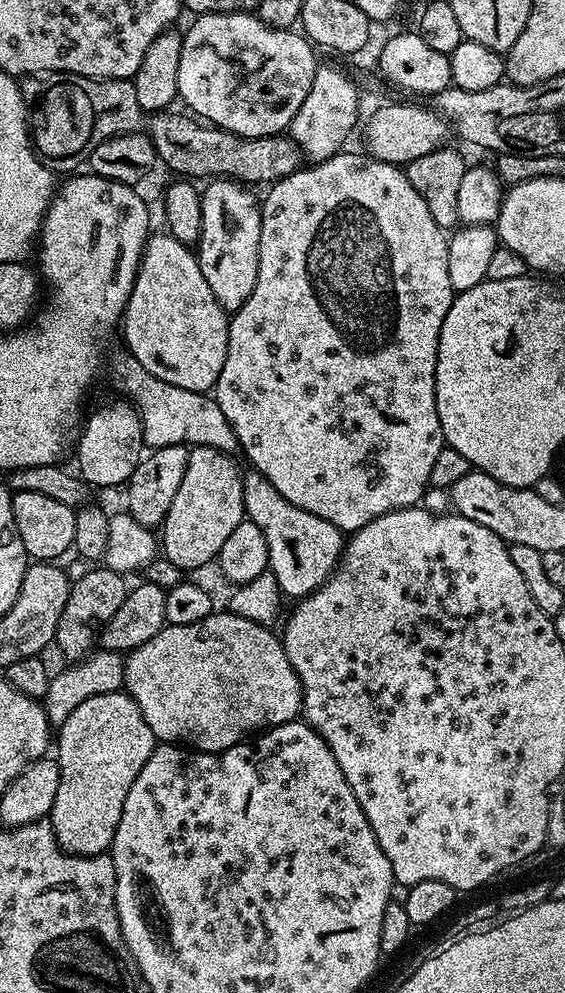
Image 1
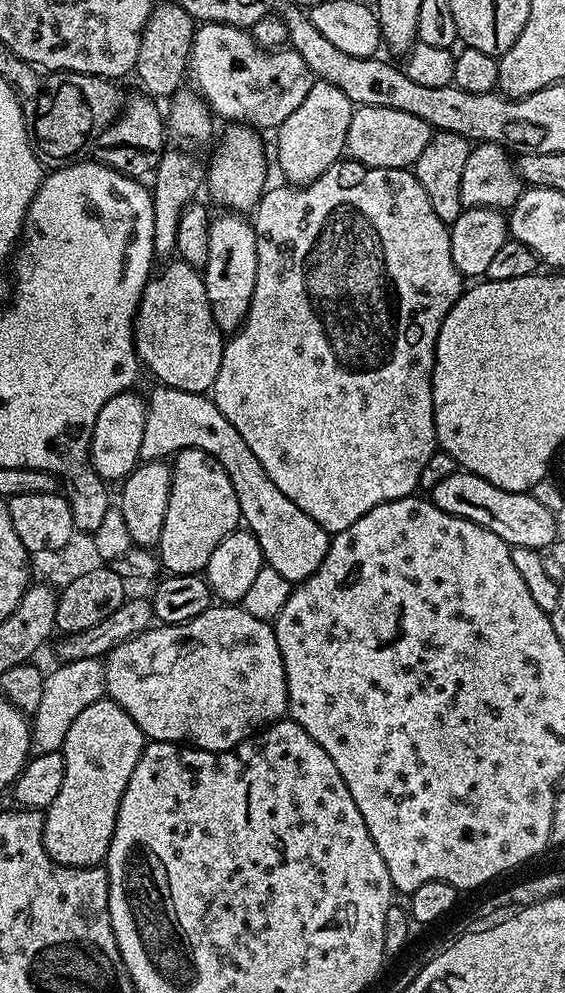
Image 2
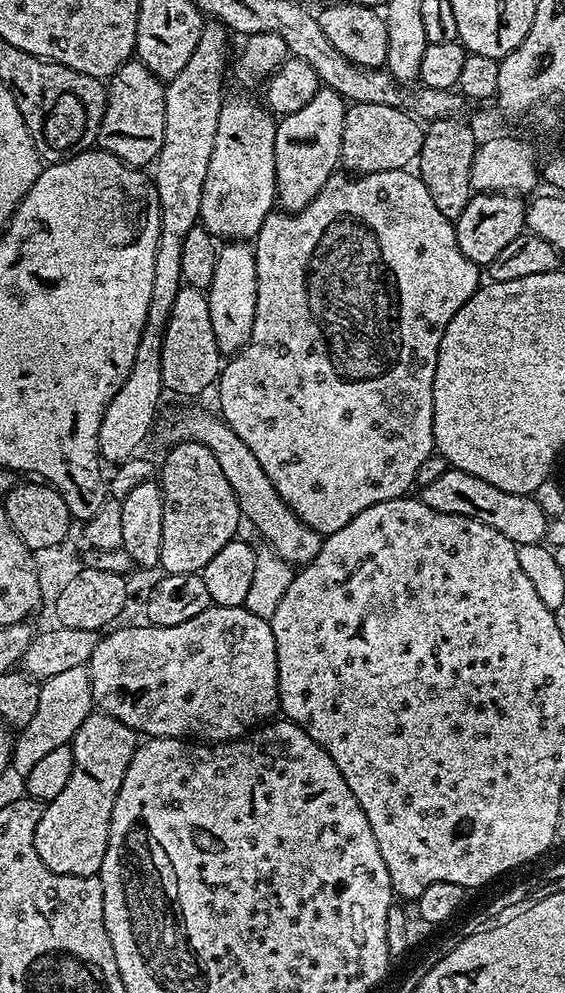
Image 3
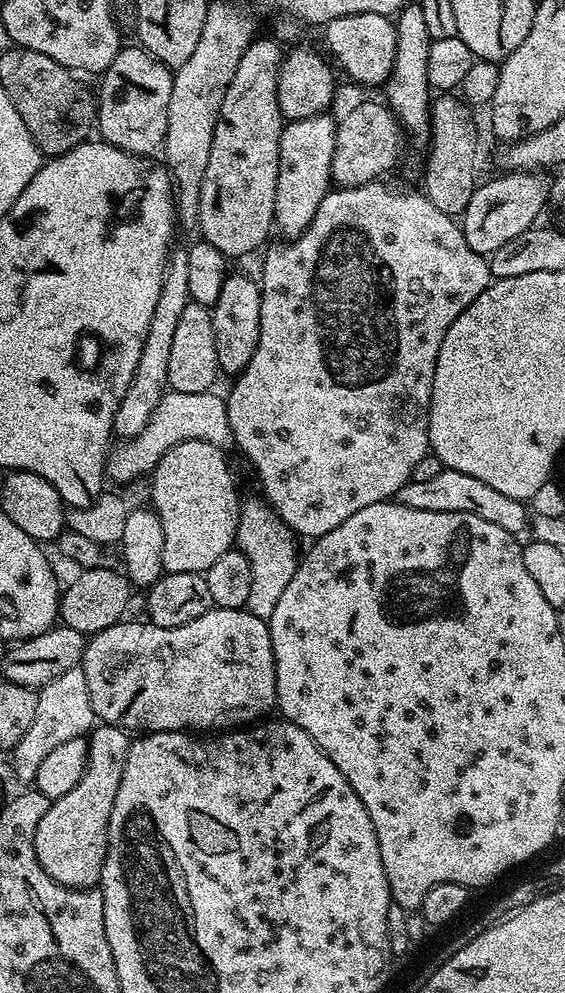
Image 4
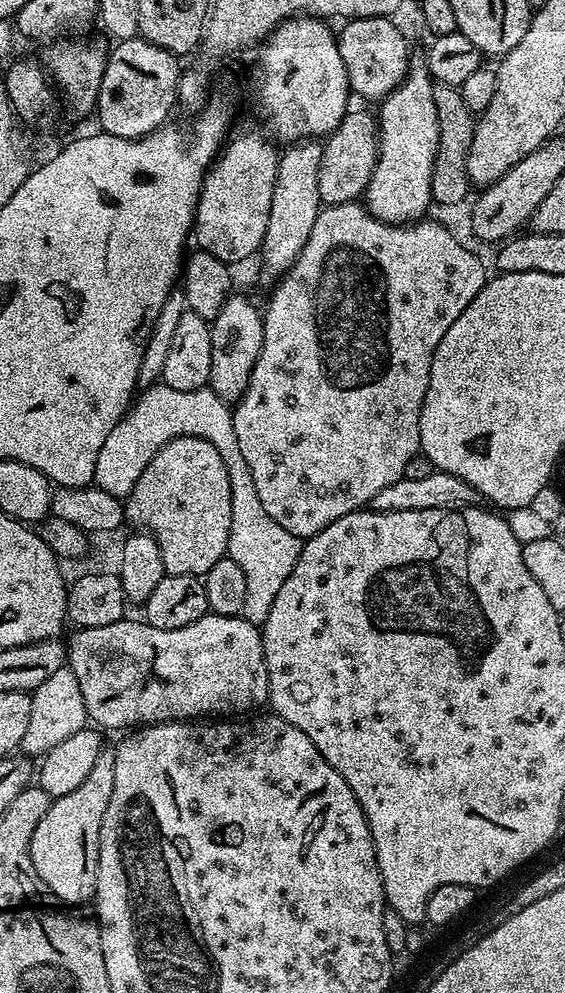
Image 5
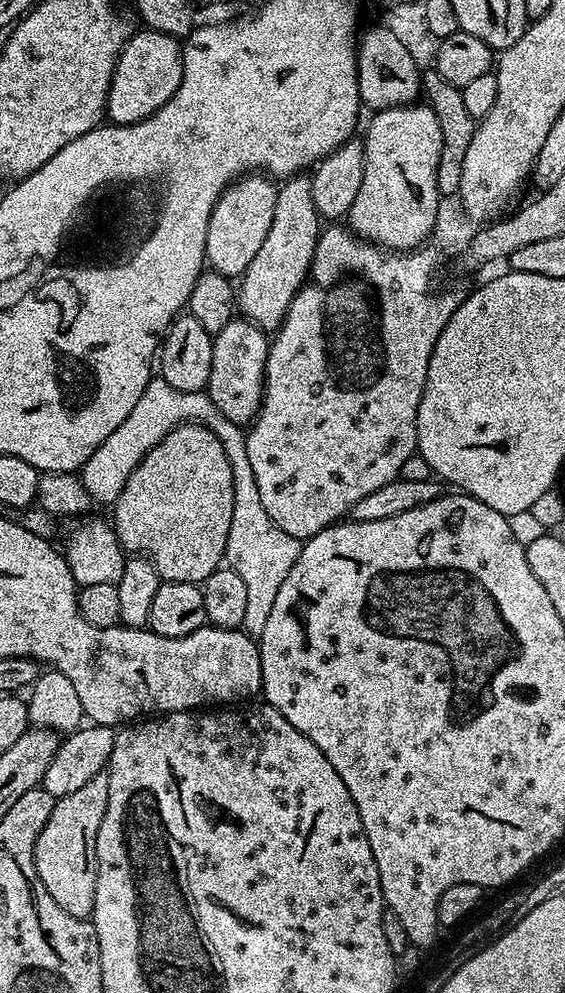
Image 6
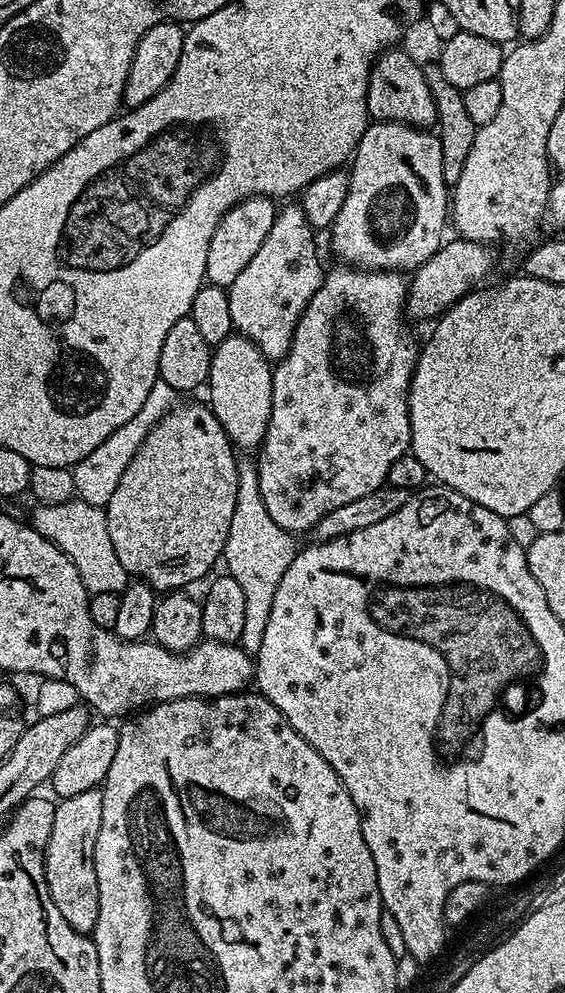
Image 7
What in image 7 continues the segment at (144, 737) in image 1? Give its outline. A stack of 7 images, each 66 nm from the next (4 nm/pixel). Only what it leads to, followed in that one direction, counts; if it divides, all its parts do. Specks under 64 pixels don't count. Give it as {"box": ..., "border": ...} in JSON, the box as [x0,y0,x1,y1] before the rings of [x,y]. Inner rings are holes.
{"box":[44,788,102,933],"border":[[[91,788],[60,800],[54,810],[54,830],[44,851],[46,886],[54,906],[76,932],[95,933],[98,922],[98,874],[94,870],[94,842],[102,826],[102,791]]]}

